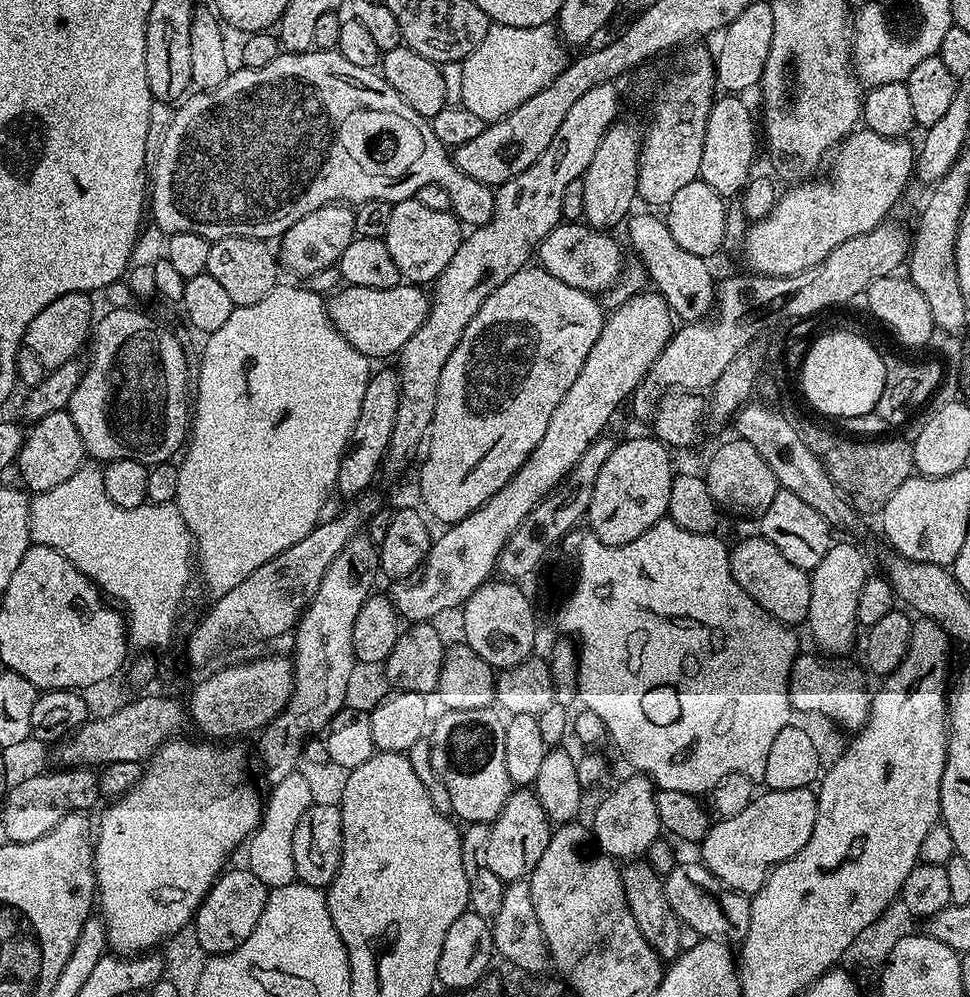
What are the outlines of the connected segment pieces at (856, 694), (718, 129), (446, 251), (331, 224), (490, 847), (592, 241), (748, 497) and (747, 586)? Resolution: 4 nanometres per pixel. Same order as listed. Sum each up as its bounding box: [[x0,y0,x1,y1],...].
[[788,655,869,730],[699,94,758,198],[383,198,462,286],[278,202,355,278],[486,790,554,882],[538,222,626,294],[704,436,780,516],[728,534,812,626]]

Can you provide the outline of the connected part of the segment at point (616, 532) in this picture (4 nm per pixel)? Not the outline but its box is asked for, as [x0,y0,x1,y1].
[586,435,674,546]

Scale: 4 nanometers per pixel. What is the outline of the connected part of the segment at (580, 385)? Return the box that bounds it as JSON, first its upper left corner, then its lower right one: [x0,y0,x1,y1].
[394,291,674,621]

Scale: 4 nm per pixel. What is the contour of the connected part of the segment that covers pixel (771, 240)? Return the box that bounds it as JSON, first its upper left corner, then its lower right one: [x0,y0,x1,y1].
[742,130,914,276]

